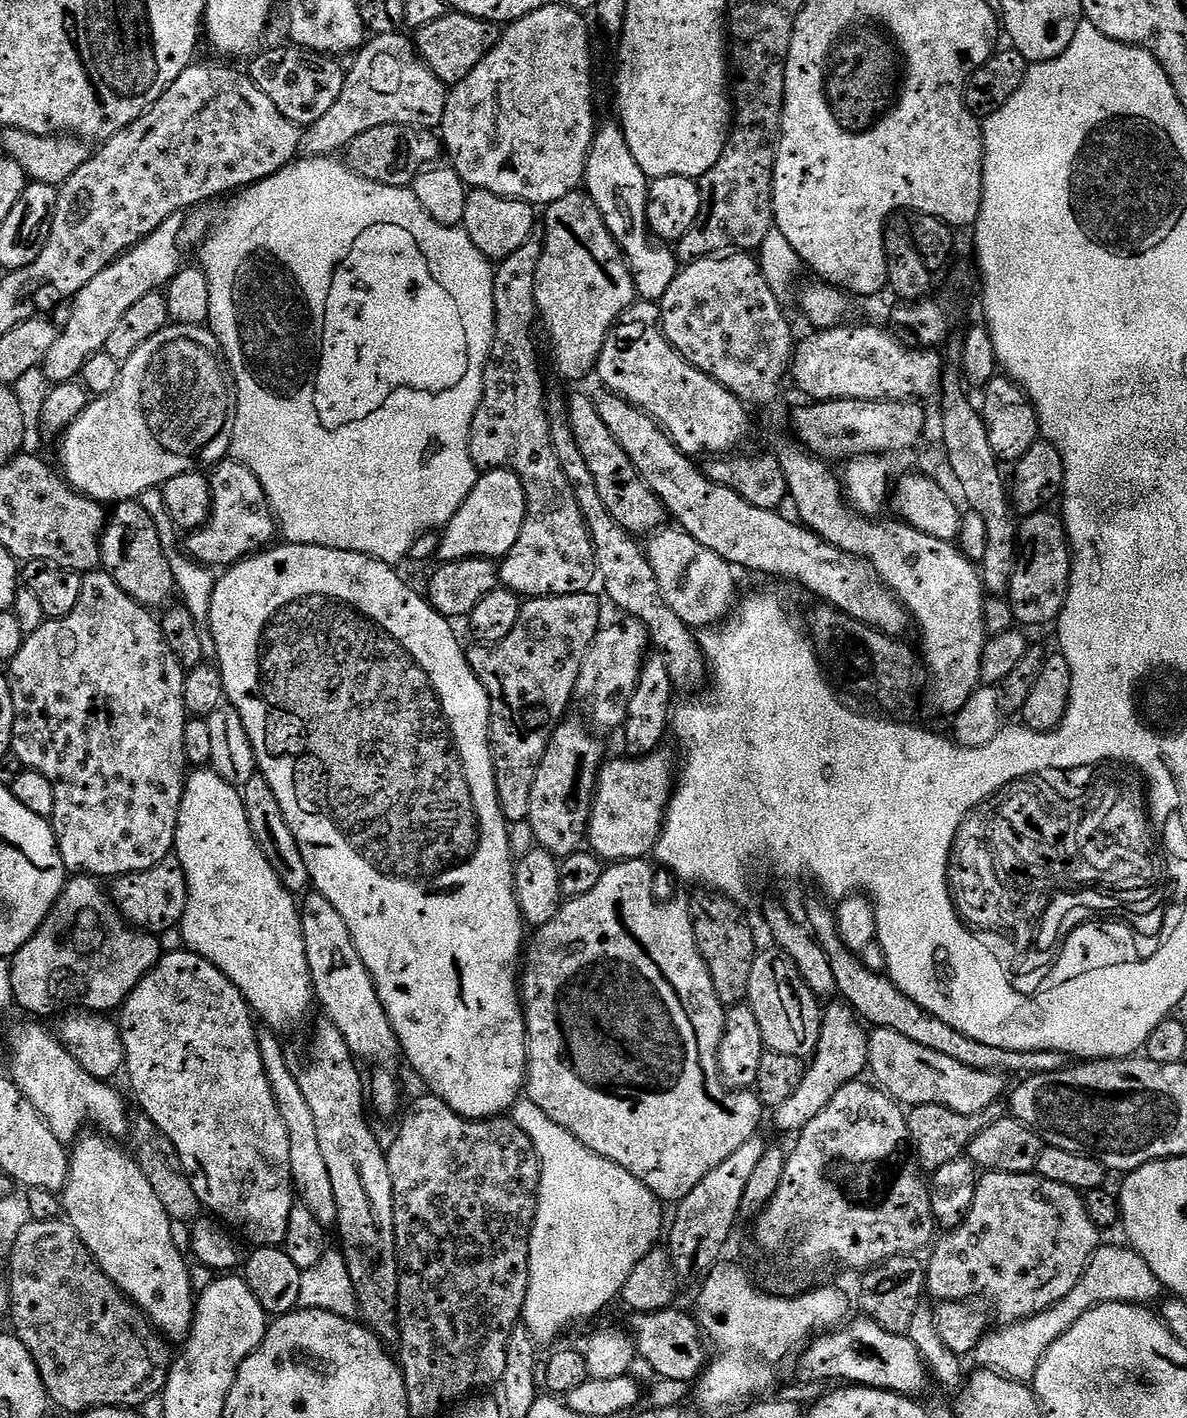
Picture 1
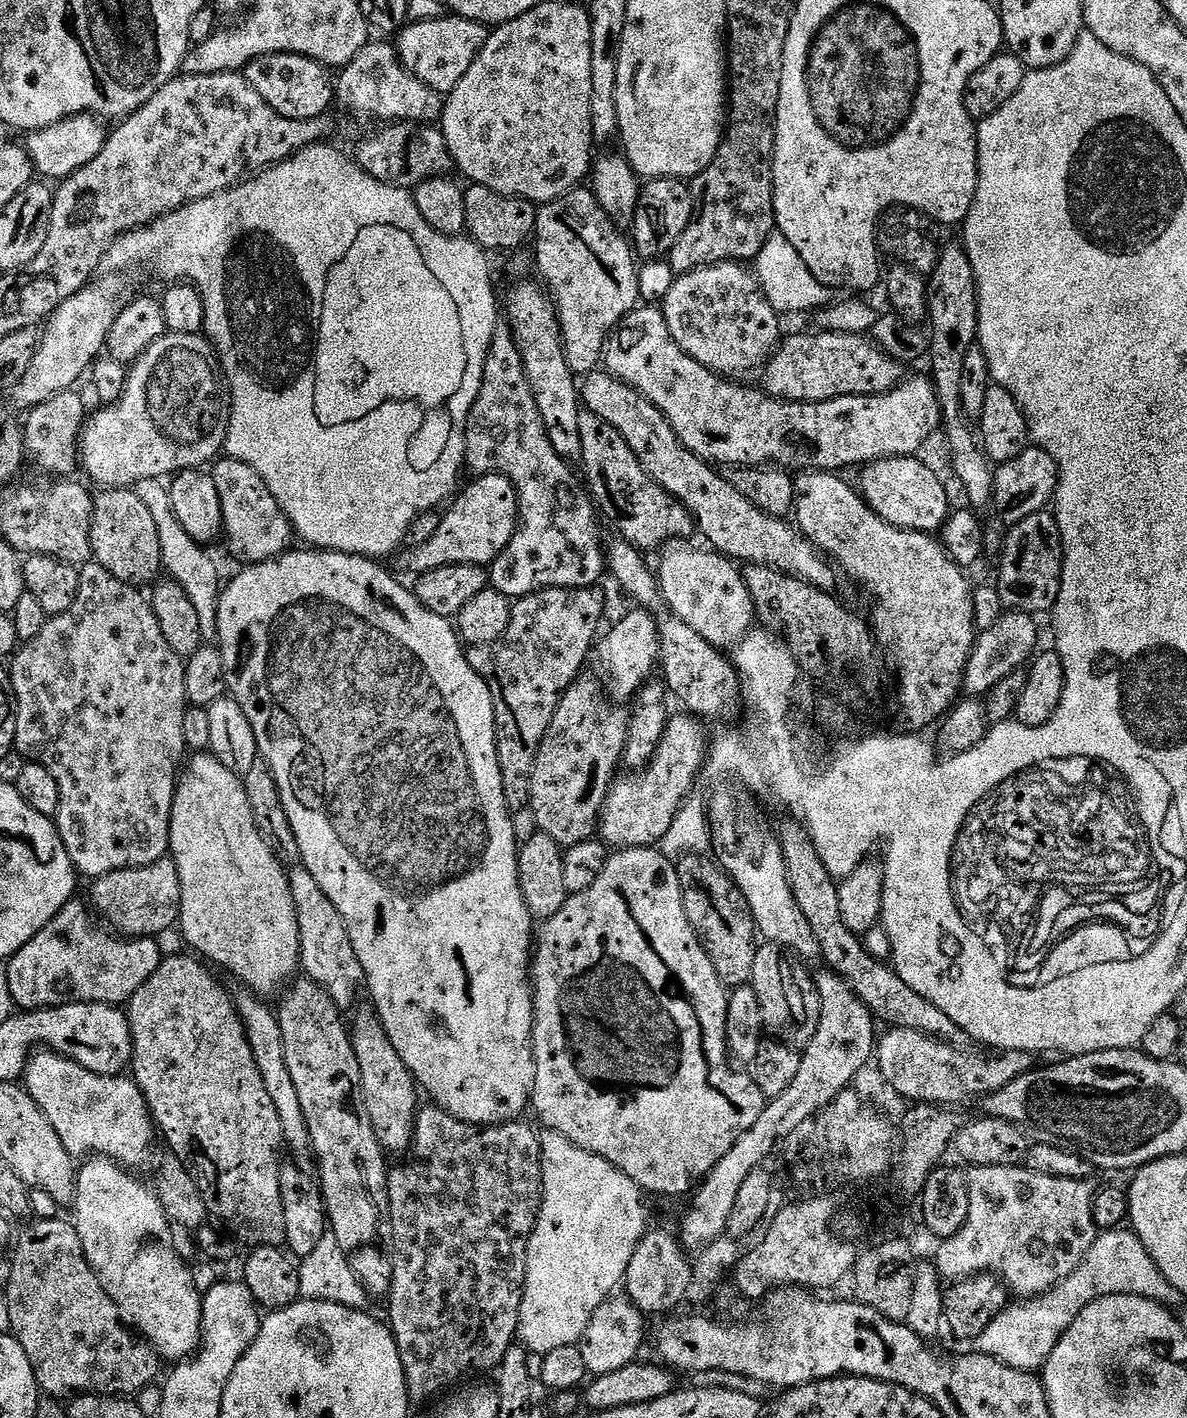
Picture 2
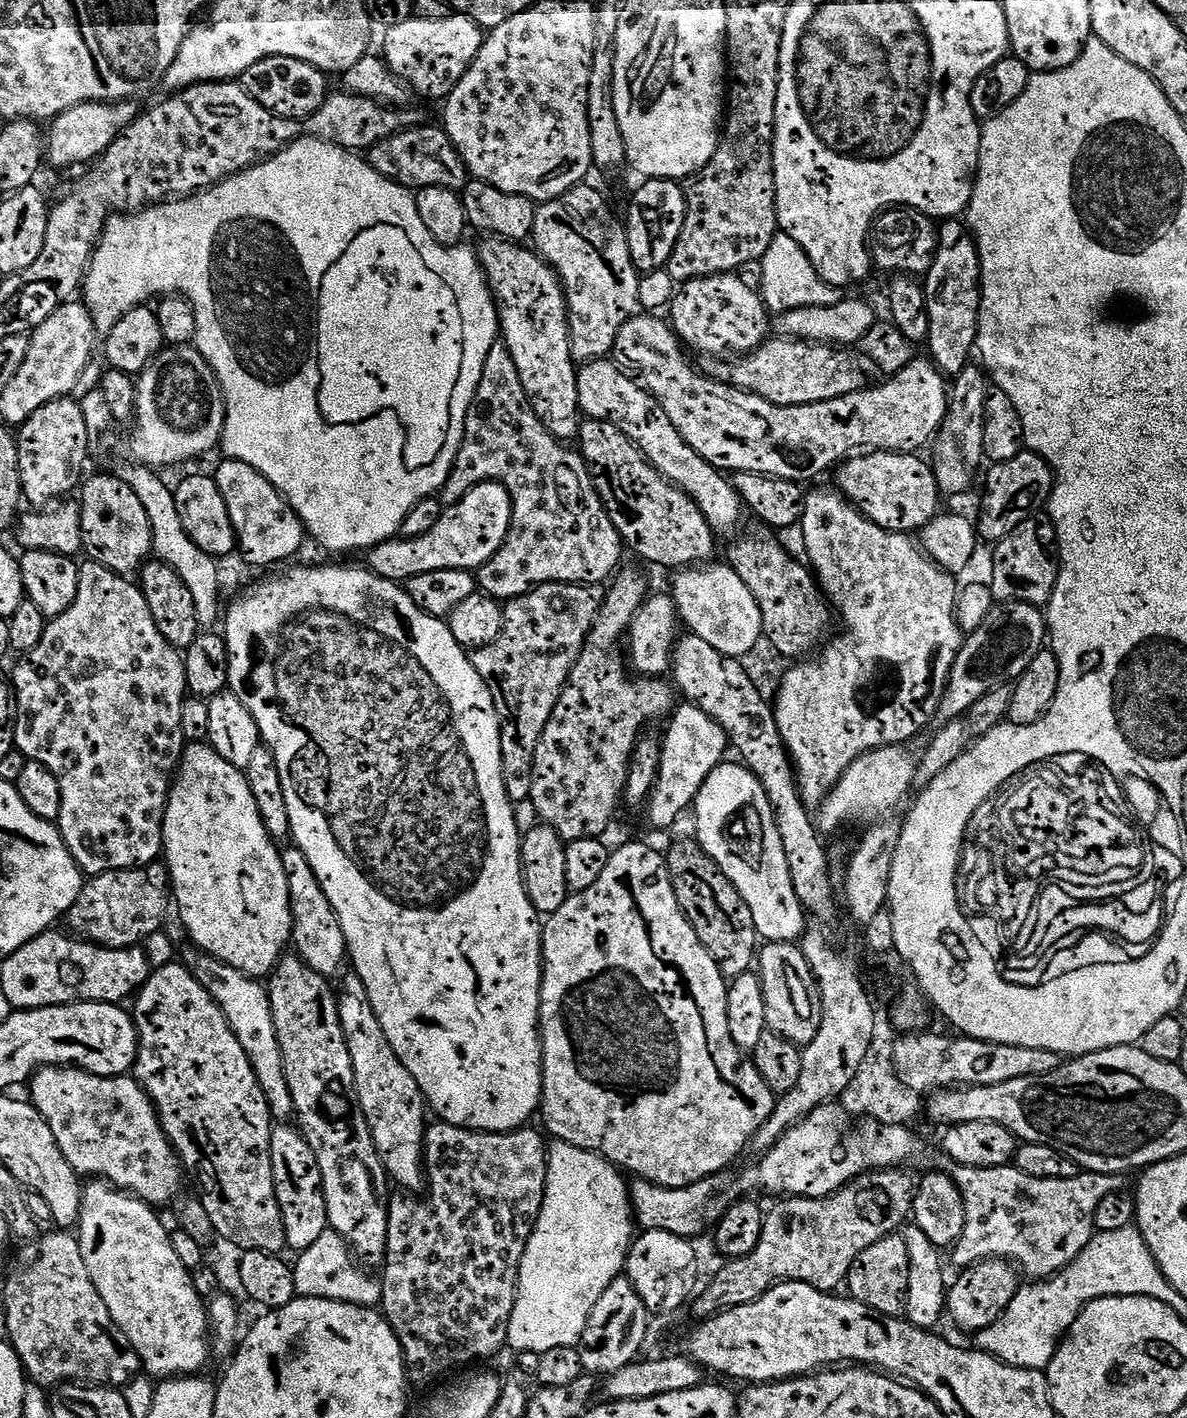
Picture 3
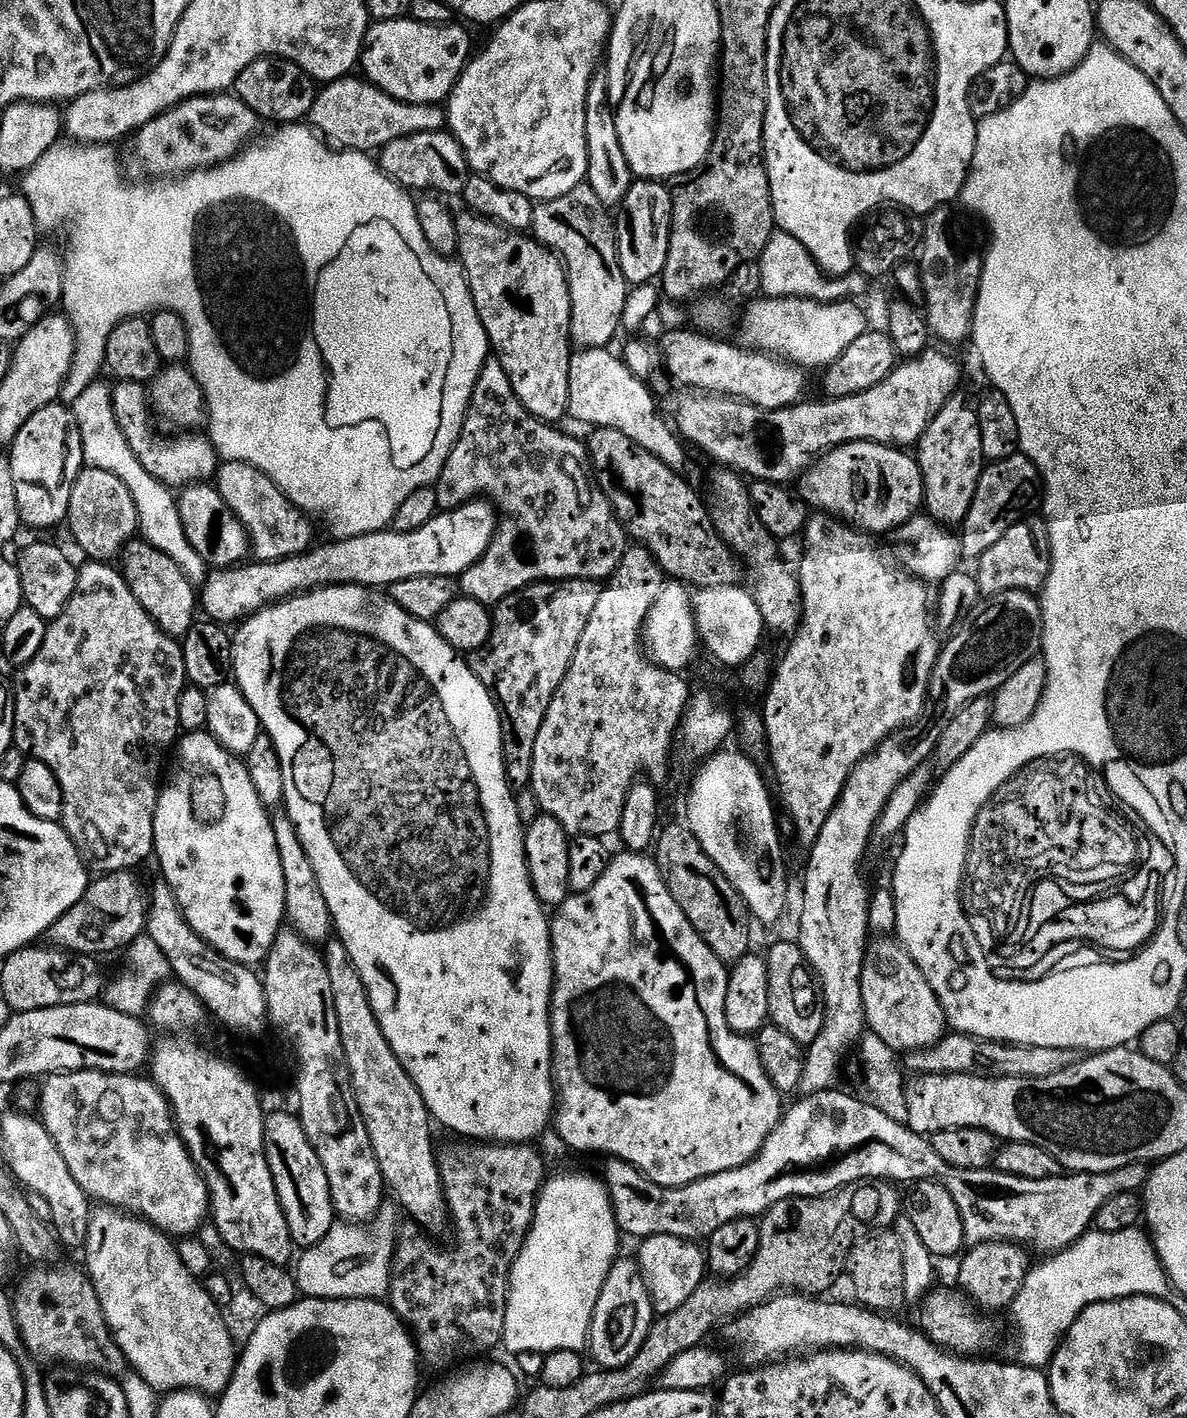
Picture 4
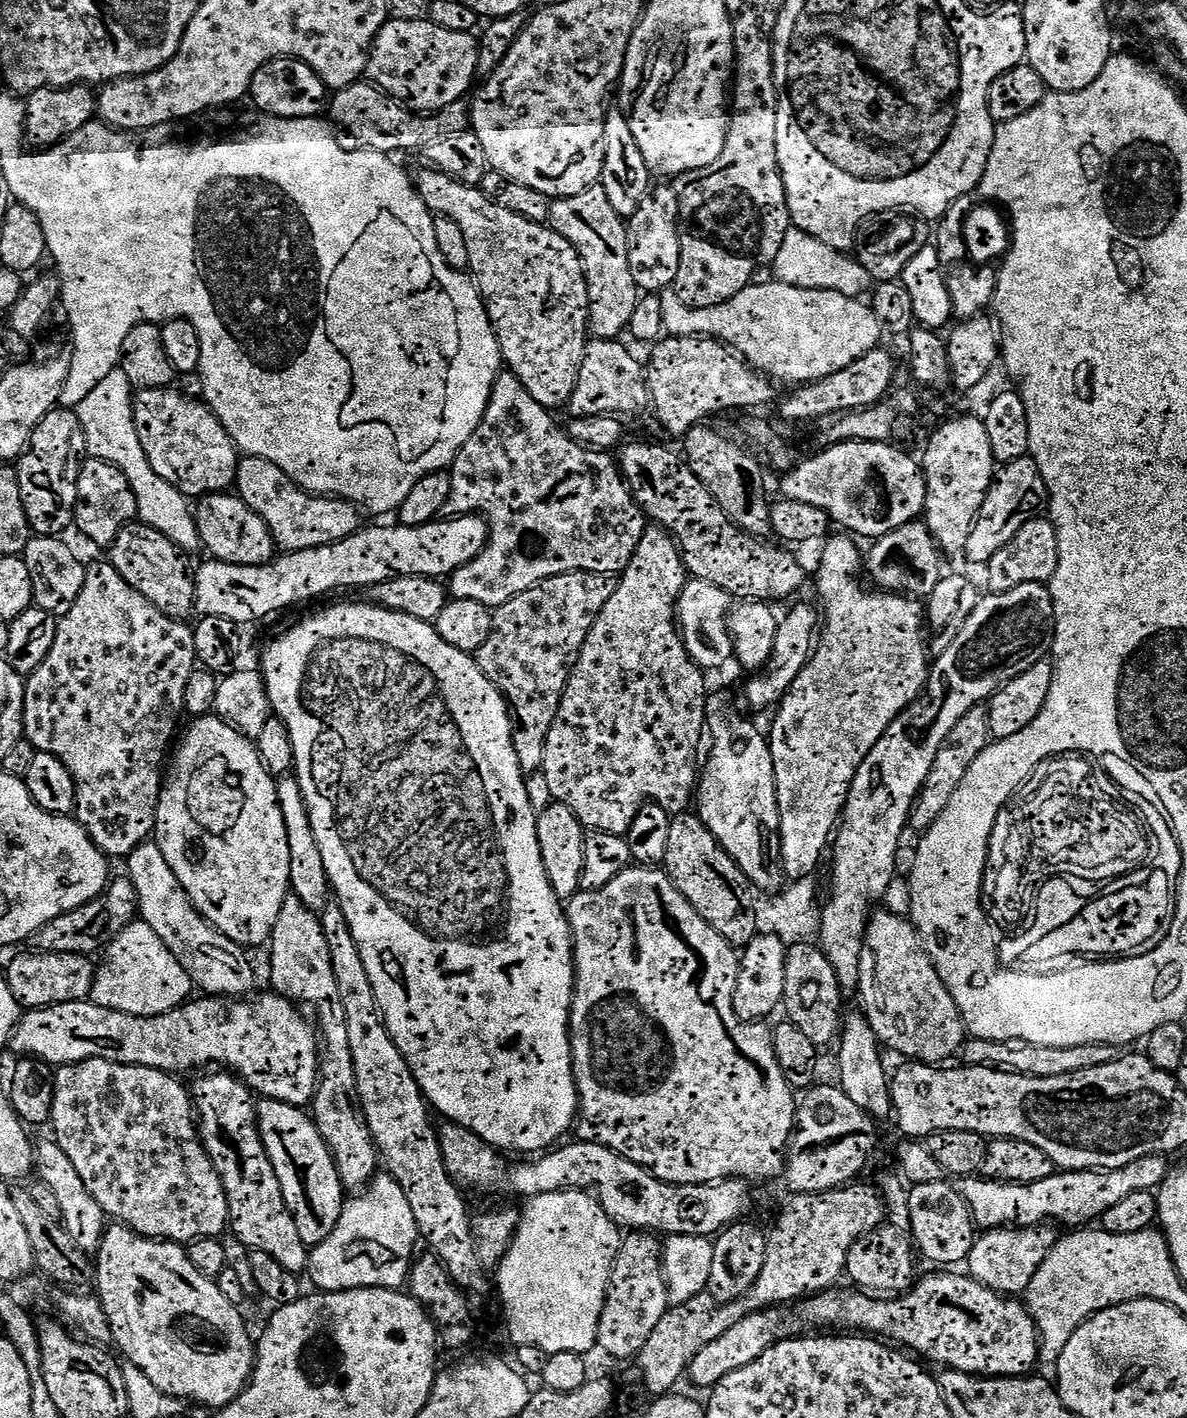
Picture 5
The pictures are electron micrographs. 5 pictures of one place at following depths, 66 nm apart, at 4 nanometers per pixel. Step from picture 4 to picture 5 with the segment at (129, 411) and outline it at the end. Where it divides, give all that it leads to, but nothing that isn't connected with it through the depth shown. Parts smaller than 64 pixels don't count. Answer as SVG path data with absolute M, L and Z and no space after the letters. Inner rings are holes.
M172 386L167 388L145 388L135 393L134 399L131 401L131 423L134 437L139 444L139 451L142 453L149 467L152 468L155 476L166 482L172 488L178 490L186 498L192 498L192 496L194 496L193 498L201 498L207 496L207 494L219 493L229 489L235 481L236 465L238 463L237 449L234 447L232 441L229 440L228 436L225 435L224 428L221 427L215 414L208 409L207 404L201 402L199 399L196 399L197 401L191 400L190 397L183 396L182 393L175 392L174 389L175 387Z

